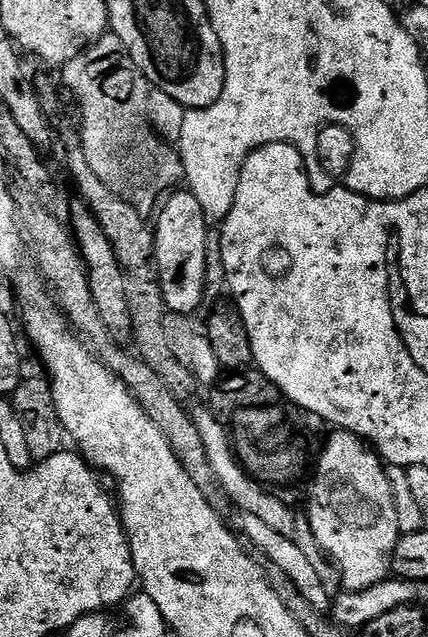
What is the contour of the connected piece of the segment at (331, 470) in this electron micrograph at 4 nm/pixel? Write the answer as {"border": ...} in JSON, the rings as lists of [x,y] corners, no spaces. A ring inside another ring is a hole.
{"border":[[[339,428],[331,431],[333,434],[329,436],[328,443],[324,446],[324,451],[320,454],[320,463],[315,463],[314,474],[316,470],[316,479],[312,482],[312,491],[308,494],[308,511],[306,511],[306,517],[309,520],[310,528],[313,529],[314,536],[317,537],[317,542],[321,546],[324,553],[329,559],[336,564],[340,569],[340,582],[345,591],[347,590],[362,590],[368,589],[372,585],[387,579],[390,574],[390,555],[396,548],[397,542],[400,541],[400,529],[398,528],[398,512],[396,511],[396,505],[394,504],[394,492],[390,488],[390,480],[388,479],[388,472],[386,469],[386,463],[375,449],[365,439],[358,437],[356,434],[351,434],[348,430],[342,430]]]}

